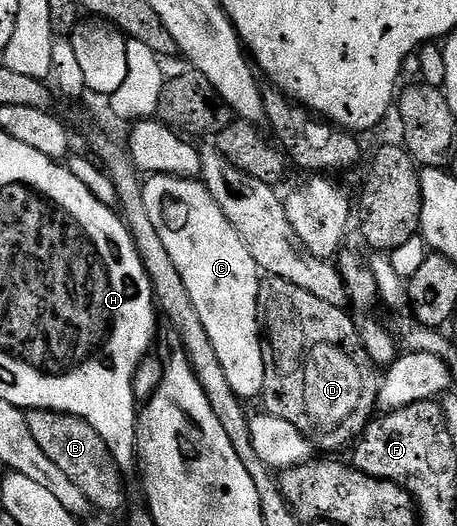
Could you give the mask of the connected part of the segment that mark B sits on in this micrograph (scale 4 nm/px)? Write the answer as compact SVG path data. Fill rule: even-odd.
M52 410L26 411L29 432L33 432L33 440L37 440L41 452L81 488L88 503L99 510L119 510L123 506L123 478L114 458L107 450L105 440L93 432L93 428L84 418L75 418L71 414L58 414Z

